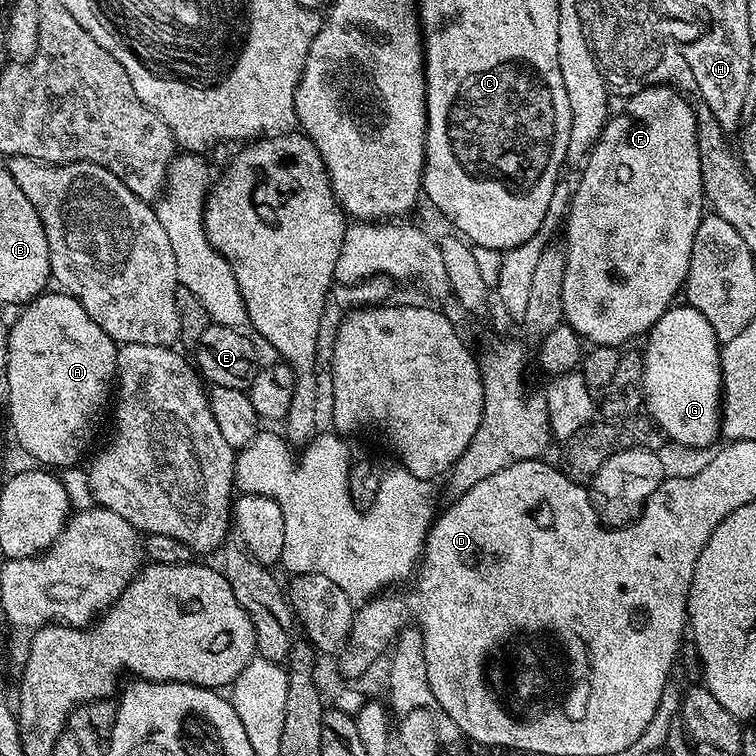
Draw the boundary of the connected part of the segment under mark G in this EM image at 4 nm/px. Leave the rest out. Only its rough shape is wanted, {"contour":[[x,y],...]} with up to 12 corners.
{"contour":[[673,306],[647,333],[644,403],[669,441],[721,435],[721,341]]}

